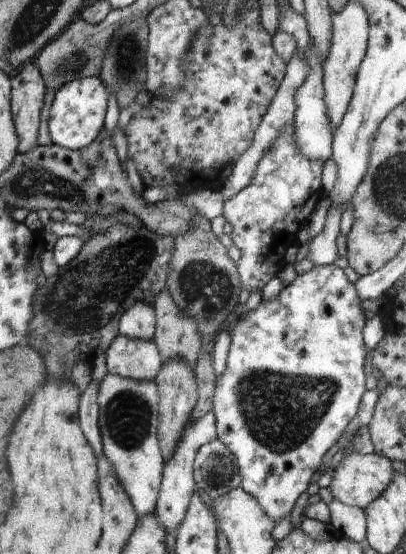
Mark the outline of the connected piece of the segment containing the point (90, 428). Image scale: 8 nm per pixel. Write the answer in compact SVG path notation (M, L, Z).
M91 381L81 399L81 427L85 427L85 439L96 452L97 459L103 455L103 443L98 427L97 381Z

